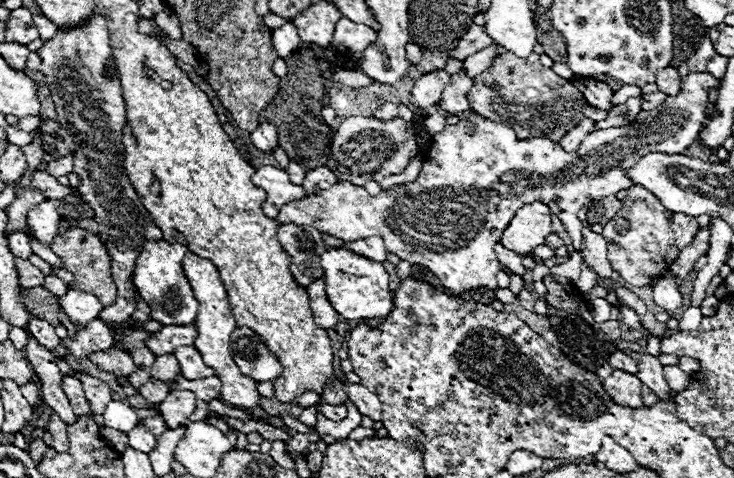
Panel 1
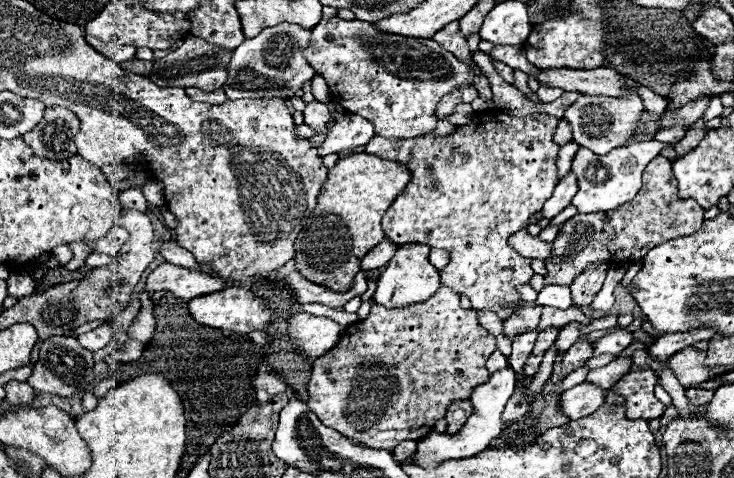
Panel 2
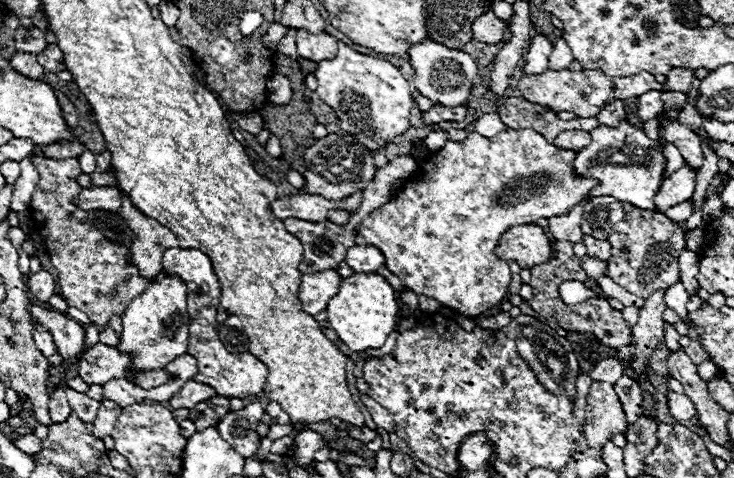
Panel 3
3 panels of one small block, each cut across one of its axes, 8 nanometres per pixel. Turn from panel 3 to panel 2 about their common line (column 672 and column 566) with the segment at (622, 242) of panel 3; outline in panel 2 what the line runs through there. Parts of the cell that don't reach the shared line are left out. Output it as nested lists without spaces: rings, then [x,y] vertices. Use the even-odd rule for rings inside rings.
[[[656,156],[642,176],[642,188],[628,204],[612,210],[612,212],[594,212],[594,214],[576,214],[560,226],[558,238],[552,242],[554,254],[558,256],[554,262],[548,262],[546,284],[572,284],[572,280],[588,268],[592,262],[606,262],[610,266],[616,264],[632,264],[642,260],[654,246],[690,236],[700,230],[704,222],[704,210],[694,200],[680,200],[676,178],[672,176],[672,162],[664,156]]]

